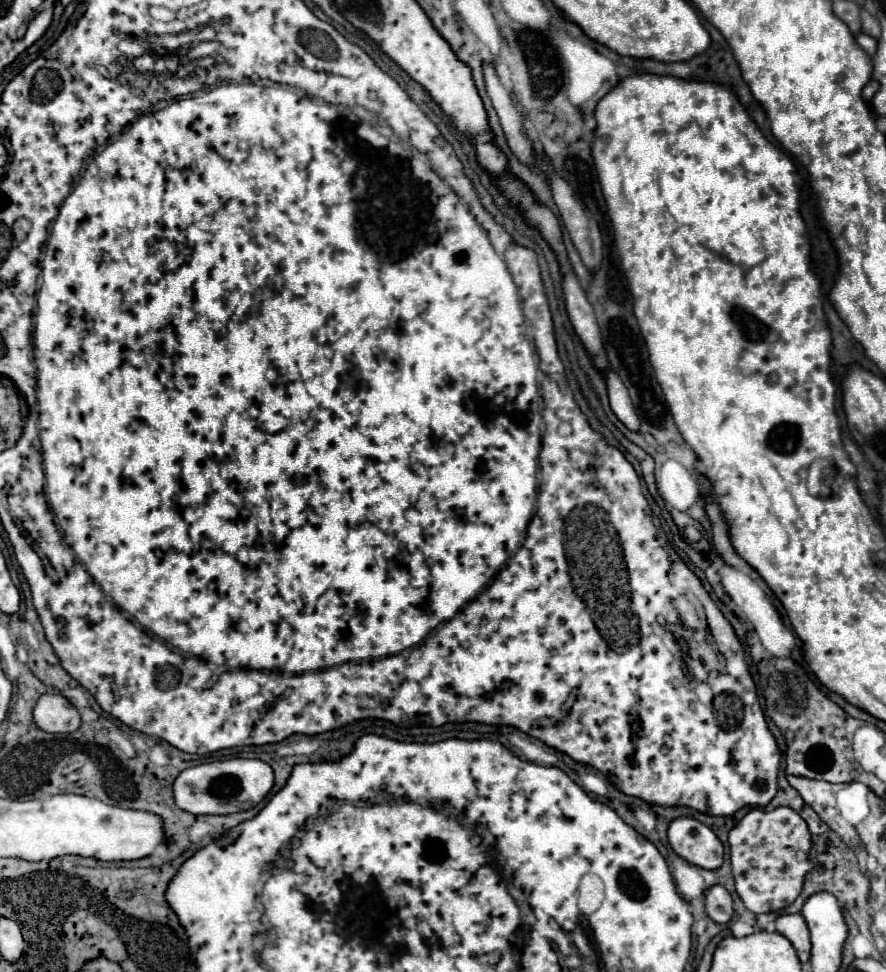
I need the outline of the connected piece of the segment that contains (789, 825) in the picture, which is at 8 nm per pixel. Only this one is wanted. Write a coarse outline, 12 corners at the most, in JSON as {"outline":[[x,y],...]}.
{"outline":[[791,807],[729,833],[735,889],[753,913],[801,893],[811,833]]}

